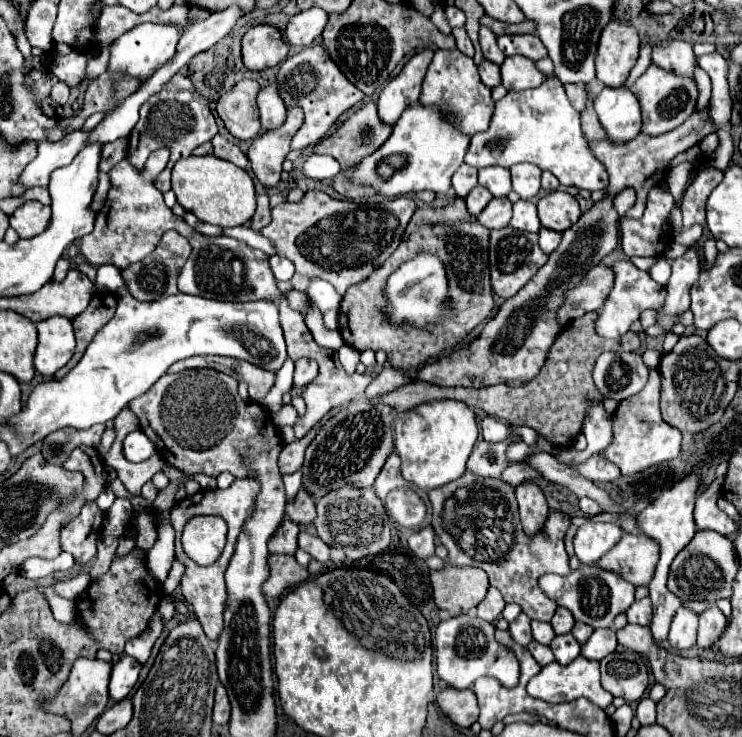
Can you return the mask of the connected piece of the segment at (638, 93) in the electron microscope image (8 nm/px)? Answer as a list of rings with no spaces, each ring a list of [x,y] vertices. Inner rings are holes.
[[[656,64],[648,66],[648,70],[634,82],[630,92],[638,98],[642,108],[642,132],[650,136],[660,136],[678,128],[696,110],[696,98],[698,98],[696,84],[688,78],[680,78],[672,72],[666,72]]]

